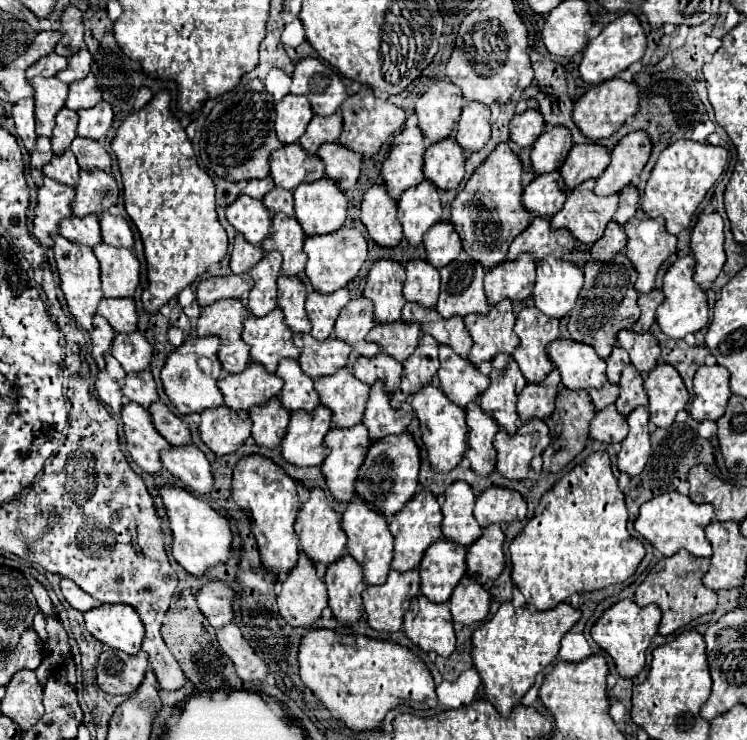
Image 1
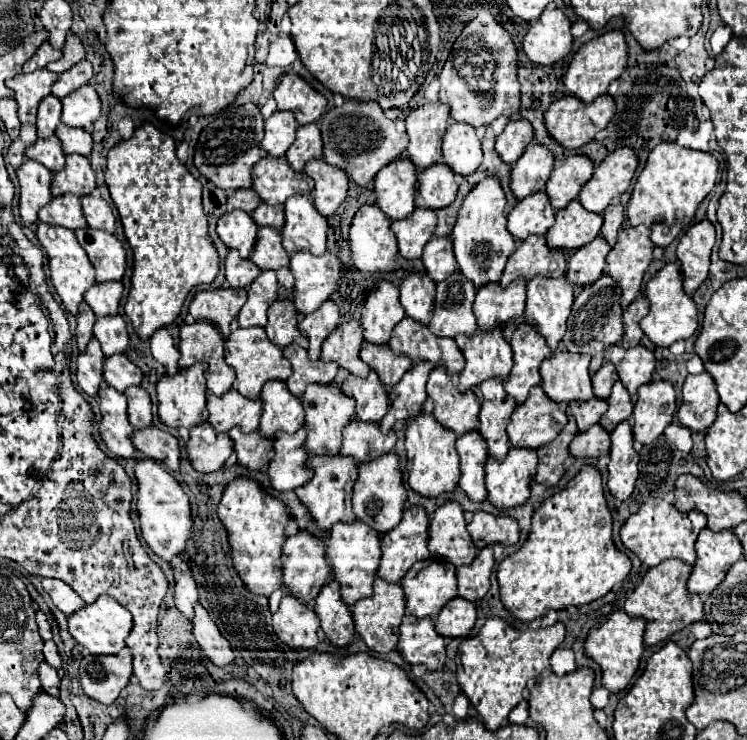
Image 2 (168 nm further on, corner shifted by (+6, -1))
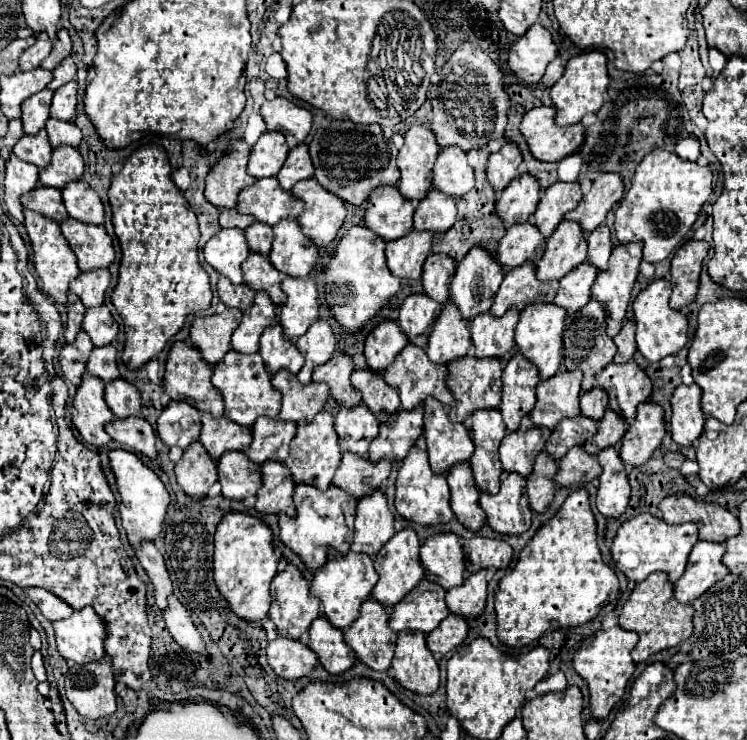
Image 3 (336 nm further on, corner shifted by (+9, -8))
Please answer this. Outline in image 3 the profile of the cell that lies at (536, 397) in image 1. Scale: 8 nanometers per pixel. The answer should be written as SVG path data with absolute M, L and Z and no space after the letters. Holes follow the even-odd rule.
M525 416L521 420L521 426L513 432L513 434L507 434L499 446L499 460L501 460L501 468L505 472L517 472L519 476L527 476L531 474L533 470L533 462L537 458L537 454L545 448L545 438L547 438L549 430L543 430L543 428L537 428L529 416Z

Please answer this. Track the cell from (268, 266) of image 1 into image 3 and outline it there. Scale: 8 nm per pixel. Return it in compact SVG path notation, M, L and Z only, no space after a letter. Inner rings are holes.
M257 292L253 306L243 312L243 320L239 328L233 332L231 348L239 354L253 354L259 350L259 338L265 332L265 328L273 326L277 322L275 306L269 302L271 298L267 294Z

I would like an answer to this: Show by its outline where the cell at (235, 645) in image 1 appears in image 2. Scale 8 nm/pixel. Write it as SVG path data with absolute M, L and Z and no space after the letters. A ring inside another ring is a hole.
M202 605L196 607L196 617L194 617L192 625L194 625L196 643L206 651L206 657L216 667L234 665L234 649L230 647L228 639L218 631L210 613Z

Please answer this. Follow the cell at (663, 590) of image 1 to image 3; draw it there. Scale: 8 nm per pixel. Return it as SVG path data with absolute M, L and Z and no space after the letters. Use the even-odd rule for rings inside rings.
M655 572L647 576L643 582L639 582L621 610L619 626L623 630L633 630L639 634L639 642L631 652L633 662L643 662L651 654L673 648L693 634L693 612L695 610L691 604L681 604L675 600L673 584L665 576L667 574L663 572Z

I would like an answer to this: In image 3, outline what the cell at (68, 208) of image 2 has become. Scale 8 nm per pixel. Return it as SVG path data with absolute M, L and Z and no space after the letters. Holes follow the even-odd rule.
M37 186L35 190L23 194L21 202L25 208L41 212L41 214L53 218L55 222L63 222L67 218L67 210L63 208L61 192L51 186Z

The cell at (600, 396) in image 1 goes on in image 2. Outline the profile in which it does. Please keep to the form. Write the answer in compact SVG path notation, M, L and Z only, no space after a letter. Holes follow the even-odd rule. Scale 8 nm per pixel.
M594 397L594 399L582 401L582 403L568 403L566 413L574 415L574 419L578 423L578 431L586 431L590 425L600 421L600 417L606 413L606 407L608 407L606 399Z

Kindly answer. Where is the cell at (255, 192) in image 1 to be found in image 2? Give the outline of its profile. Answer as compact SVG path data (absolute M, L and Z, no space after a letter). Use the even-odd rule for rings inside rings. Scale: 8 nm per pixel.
M238 189L228 195L228 211L244 209L244 211L252 213L258 207L258 203L260 203L260 197L254 189Z

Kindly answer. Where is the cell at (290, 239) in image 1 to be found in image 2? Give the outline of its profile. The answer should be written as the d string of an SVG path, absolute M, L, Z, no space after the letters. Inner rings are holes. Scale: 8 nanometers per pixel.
M260 227L256 245L250 253L250 261L254 261L260 269L274 269L278 275L278 283L286 289L294 287L294 275L290 271L290 255L282 247L282 233L276 227Z

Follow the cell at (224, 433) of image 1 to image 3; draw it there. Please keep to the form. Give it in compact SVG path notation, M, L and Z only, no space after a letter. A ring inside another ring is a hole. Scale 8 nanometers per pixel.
M193 442L181 460L175 464L177 484L189 498L199 500L207 496L207 490L217 482L217 466L203 450L199 442Z

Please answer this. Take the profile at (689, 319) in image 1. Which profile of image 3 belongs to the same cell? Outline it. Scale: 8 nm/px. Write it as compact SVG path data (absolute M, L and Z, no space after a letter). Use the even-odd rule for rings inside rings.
M653 280L633 302L633 320L637 326L637 350L649 360L659 362L669 354L677 354L687 344L687 318L671 310L669 306L671 282L669 280Z

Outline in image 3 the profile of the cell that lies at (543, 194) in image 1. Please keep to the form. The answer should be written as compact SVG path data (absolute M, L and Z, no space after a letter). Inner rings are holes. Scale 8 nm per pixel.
M515 224L507 228L505 236L499 240L497 246L497 262L501 268L509 270L513 266L521 266L525 262L537 264L543 258L545 238L533 224Z

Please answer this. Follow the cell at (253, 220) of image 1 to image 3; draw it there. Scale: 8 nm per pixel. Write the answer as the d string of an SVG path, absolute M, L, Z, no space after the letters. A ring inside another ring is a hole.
M227 228L219 230L203 248L203 258L221 276L229 278L233 284L243 282L241 264L249 256L249 246L243 230Z

